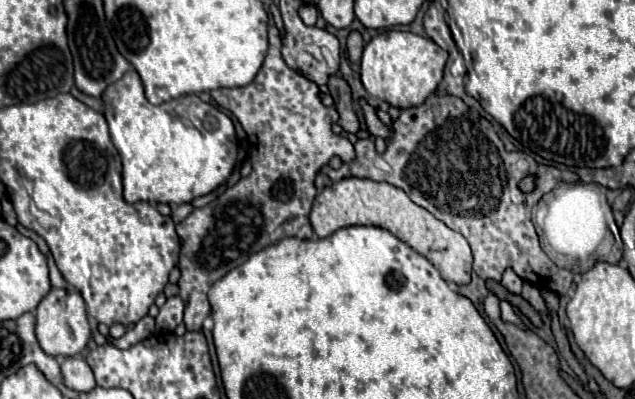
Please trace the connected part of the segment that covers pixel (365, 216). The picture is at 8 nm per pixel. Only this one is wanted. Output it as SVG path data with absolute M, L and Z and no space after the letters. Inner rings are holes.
M342 178L332 186L324 188L312 206L310 222L314 232L324 238L336 232L338 228L364 224L364 226L380 226L390 230L398 240L406 242L418 254L428 258L436 270L442 274L446 282L468 284L472 272L472 252L466 238L454 230L450 230L444 222L434 218L428 210L414 204L404 190L388 184L388 182L374 182L366 178Z

